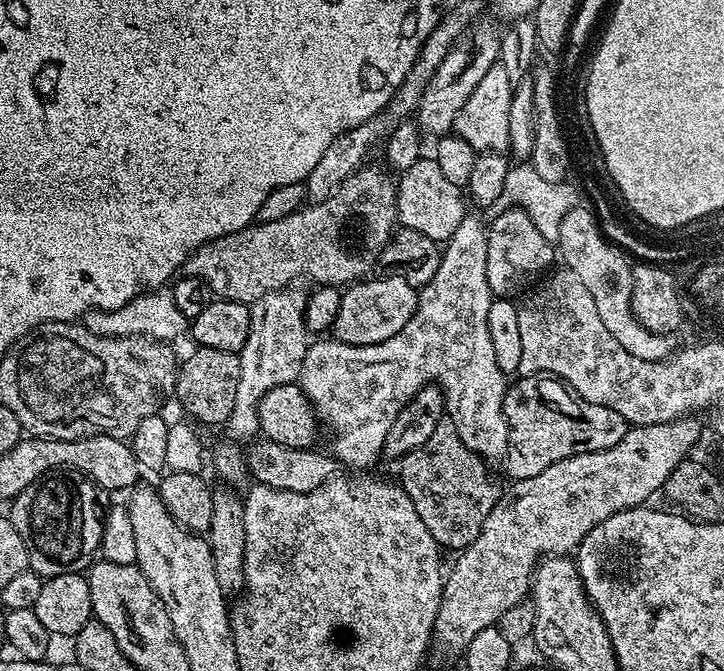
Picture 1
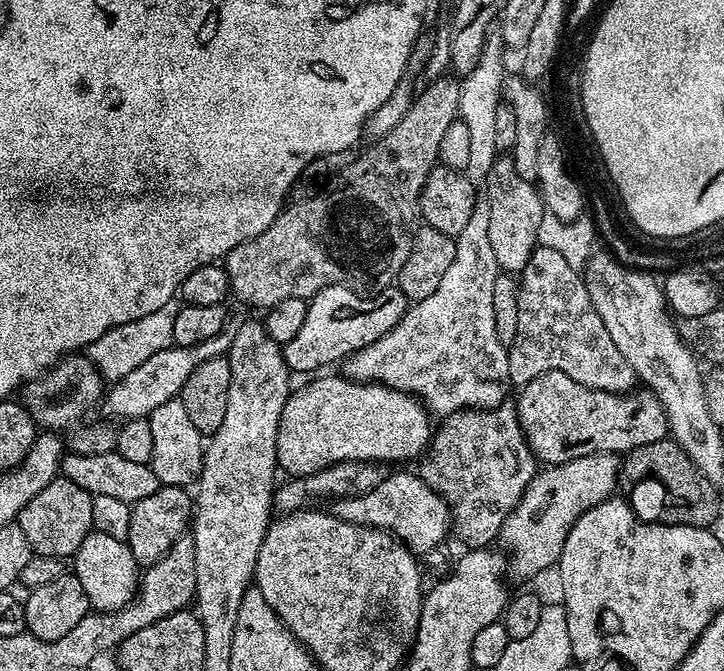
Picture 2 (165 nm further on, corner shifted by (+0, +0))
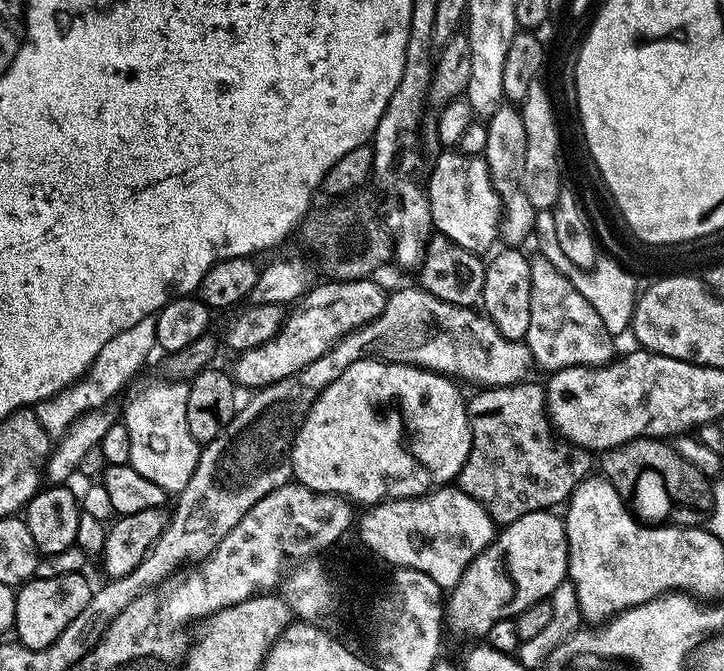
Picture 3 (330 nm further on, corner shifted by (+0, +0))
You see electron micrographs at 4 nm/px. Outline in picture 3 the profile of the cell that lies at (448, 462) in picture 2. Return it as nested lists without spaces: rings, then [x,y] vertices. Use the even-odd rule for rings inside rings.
[[[532,383],[486,388],[467,401],[472,449],[460,471],[458,487],[477,500],[500,526],[522,518],[522,514],[563,505],[594,468],[589,449],[554,434],[545,389]]]

